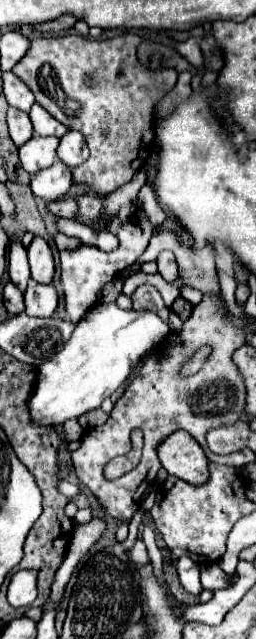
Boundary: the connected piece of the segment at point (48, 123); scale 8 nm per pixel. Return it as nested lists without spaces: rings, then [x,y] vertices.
[[[33,105],[31,111],[29,111],[29,117],[31,117],[31,123],[33,123],[33,129],[37,135],[55,135],[55,137],[63,137],[67,127],[61,125],[55,117],[51,117],[41,105]]]

